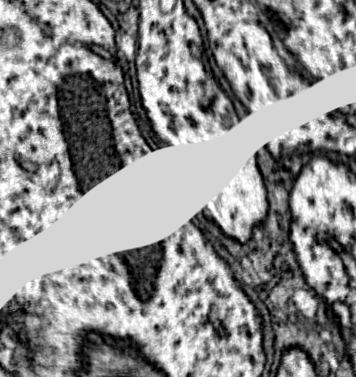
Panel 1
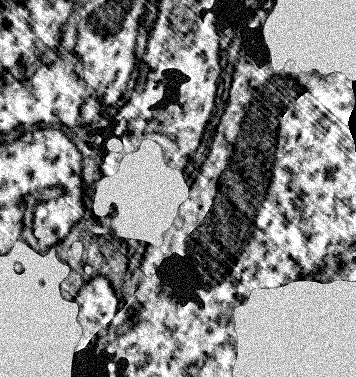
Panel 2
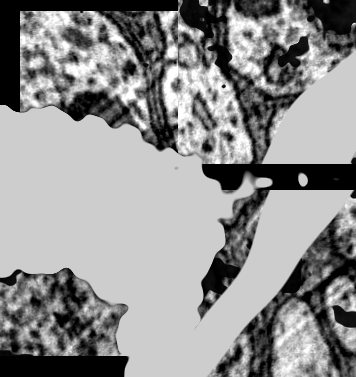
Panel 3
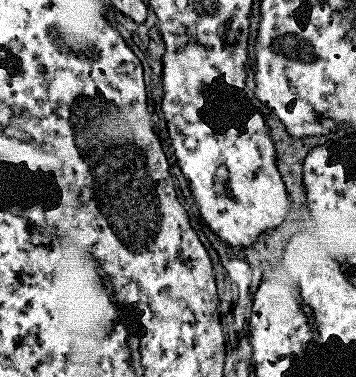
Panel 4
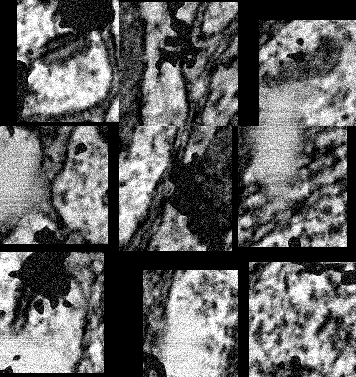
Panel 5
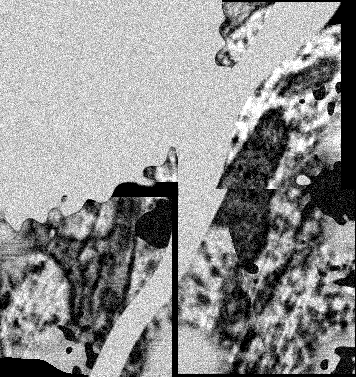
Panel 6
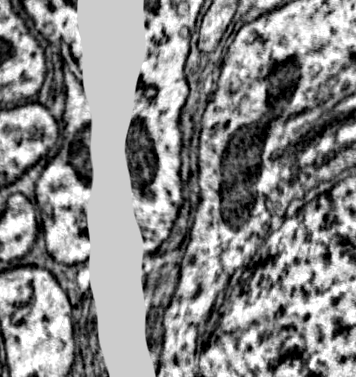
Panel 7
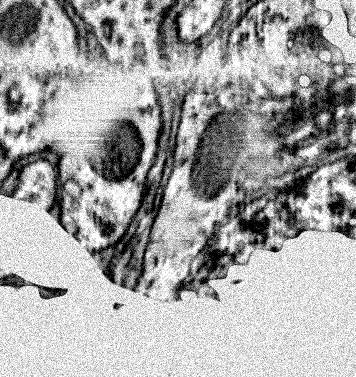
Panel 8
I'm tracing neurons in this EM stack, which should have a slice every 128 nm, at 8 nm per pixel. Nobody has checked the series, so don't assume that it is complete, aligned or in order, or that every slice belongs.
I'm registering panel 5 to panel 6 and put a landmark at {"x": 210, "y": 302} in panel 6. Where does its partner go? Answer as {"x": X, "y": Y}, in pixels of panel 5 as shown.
{"x": 216, "y": 329}

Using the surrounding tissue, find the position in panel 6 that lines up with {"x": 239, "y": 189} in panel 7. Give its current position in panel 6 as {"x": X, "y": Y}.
{"x": 238, "y": 217}

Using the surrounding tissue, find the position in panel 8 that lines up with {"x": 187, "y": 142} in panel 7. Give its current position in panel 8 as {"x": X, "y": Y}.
{"x": 176, "y": 117}

